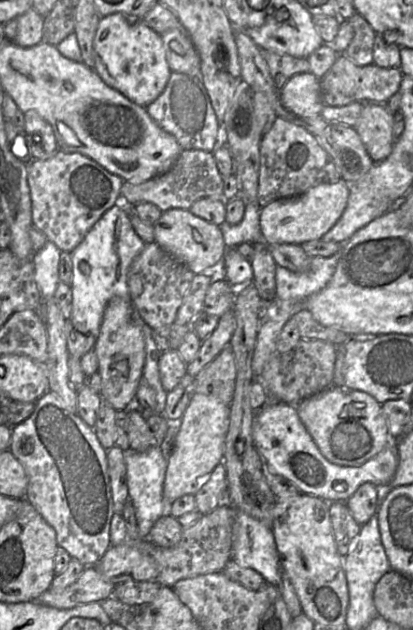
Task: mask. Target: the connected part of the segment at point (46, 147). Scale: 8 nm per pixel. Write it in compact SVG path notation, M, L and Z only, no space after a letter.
M34 110L25 112L24 117L24 132L28 137L33 158L52 157L59 150L52 125Z

